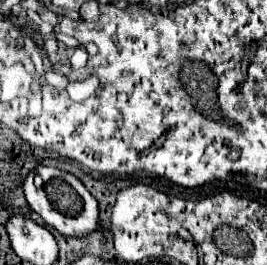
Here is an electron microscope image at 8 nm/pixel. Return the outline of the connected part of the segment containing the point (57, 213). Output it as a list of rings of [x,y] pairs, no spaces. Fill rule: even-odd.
[[[40,167],[34,173],[30,173],[24,181],[24,195],[32,211],[36,211],[52,229],[66,237],[88,237],[94,231],[98,231],[98,201],[92,197],[92,193],[78,177],[62,173],[54,167]],[[34,173],[38,173],[44,179],[44,189],[36,189]]]

